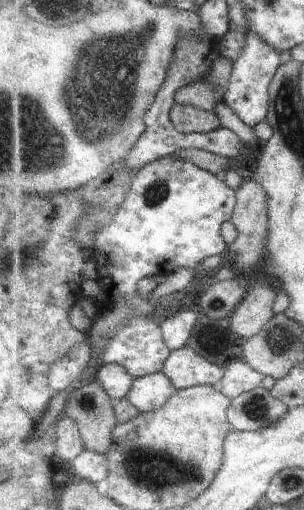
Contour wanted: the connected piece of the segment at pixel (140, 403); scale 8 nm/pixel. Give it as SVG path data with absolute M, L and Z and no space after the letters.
M159 372L138 377L128 398L141 412L154 412L164 408L177 390L173 380L165 372Z

